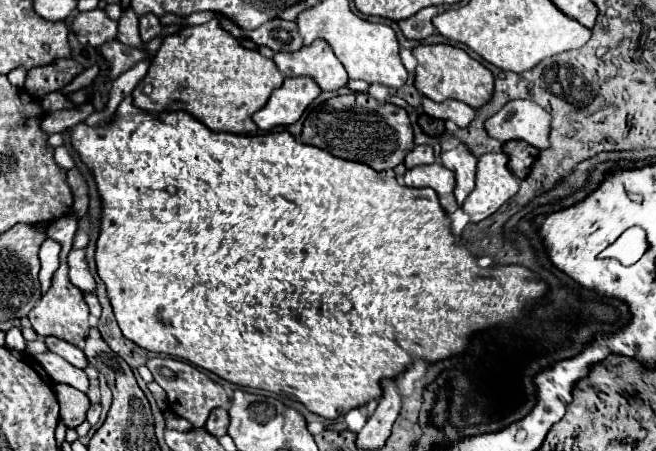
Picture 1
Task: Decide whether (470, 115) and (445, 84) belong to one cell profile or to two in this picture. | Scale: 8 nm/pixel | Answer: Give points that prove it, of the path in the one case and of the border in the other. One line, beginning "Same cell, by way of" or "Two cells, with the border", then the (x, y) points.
Two cells, with the border (422, 97), (430, 98), (435, 102), (450, 99), (460, 100), (461, 102), (465, 102), (465, 104), (471, 106), (471, 108), (476, 109)

